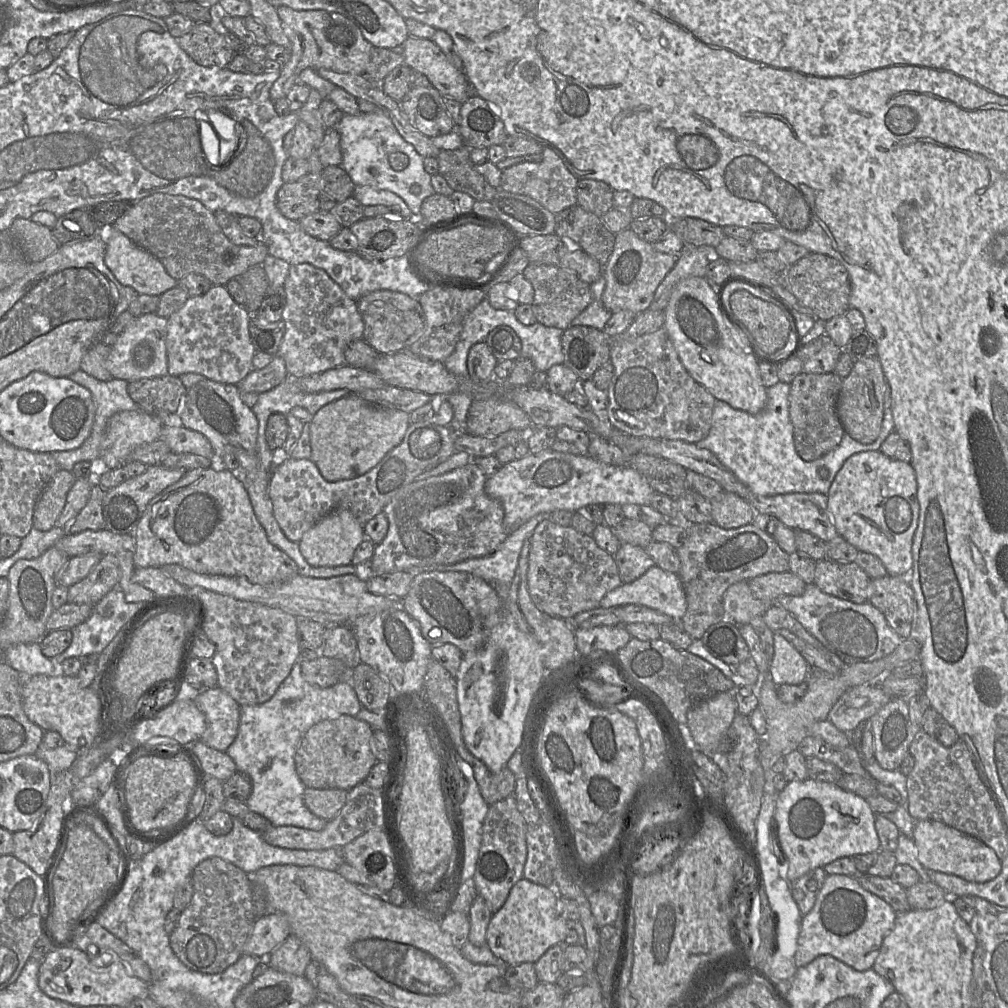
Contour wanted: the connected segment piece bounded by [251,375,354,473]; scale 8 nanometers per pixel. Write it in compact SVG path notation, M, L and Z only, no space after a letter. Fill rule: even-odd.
M287 376L273 389L260 393L254 406L251 408L258 420L257 454L258 459L265 470L273 470L273 453L270 449L265 429L268 417L273 413L281 413L284 416L296 406L307 409L314 415L326 404L354 394L348 389L340 388L319 393L306 393L299 389L296 377Z

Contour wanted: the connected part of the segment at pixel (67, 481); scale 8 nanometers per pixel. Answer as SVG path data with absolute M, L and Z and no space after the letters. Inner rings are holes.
M60 469L43 489L33 514L33 527L47 531L56 526L66 504L67 494L76 480L72 471Z

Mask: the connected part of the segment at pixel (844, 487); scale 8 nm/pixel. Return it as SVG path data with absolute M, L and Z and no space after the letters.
M879 450L855 453L845 460L837 472L827 498L827 510L839 536L859 552L877 556L888 575L910 575L913 565L912 543L919 519L916 474L910 463L892 459Z

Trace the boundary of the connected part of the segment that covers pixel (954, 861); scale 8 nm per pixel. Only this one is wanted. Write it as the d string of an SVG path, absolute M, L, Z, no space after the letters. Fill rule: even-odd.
M935 820L915 821L913 841L918 860L928 871L953 874L967 881L983 883L994 879L1001 871L1001 861L995 851L981 840Z

